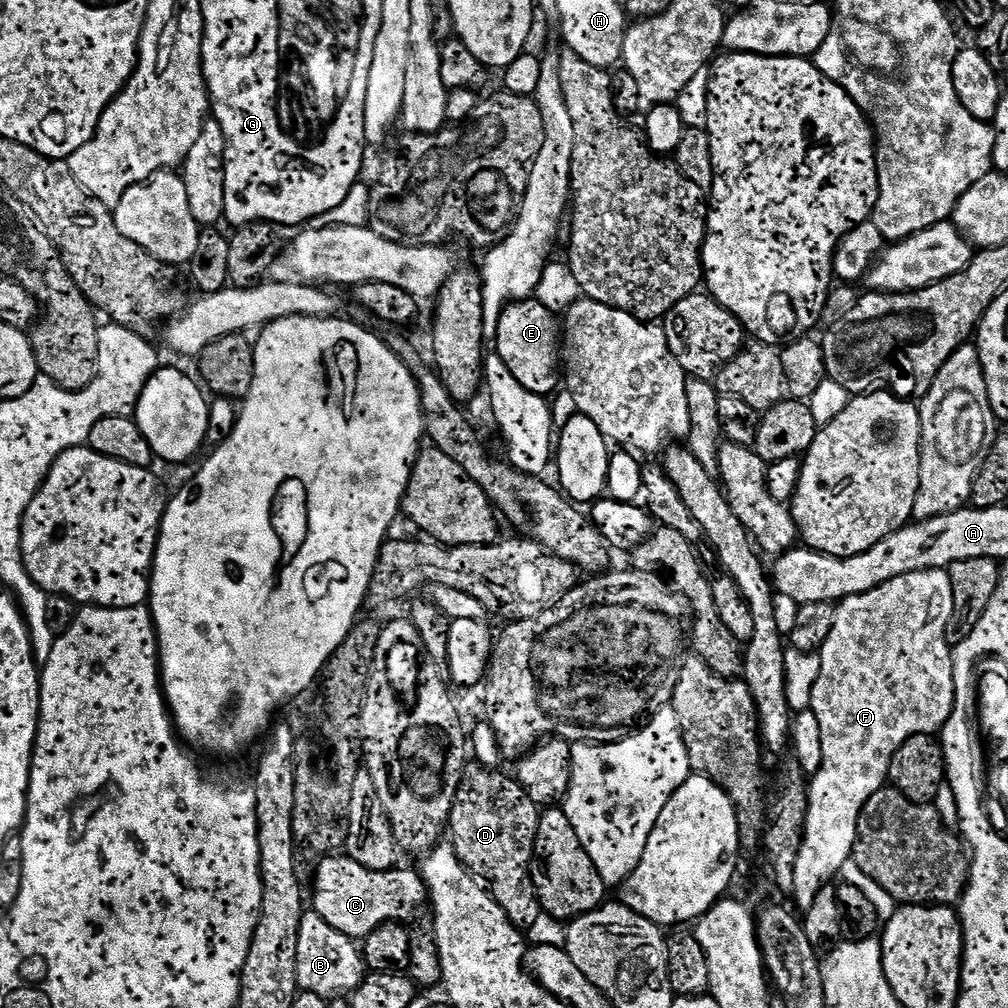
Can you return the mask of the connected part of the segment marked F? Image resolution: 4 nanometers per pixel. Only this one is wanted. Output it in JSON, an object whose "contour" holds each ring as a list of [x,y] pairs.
{"contour":[[[935,568],[928,571],[914,571],[904,574],[901,578],[891,579],[882,586],[866,594],[848,596],[838,606],[839,610],[834,614],[834,626],[825,644],[818,651],[820,658],[820,673],[818,682],[814,682],[814,694],[812,695],[811,711],[818,714],[818,722],[822,725],[822,766],[815,776],[811,777],[808,784],[808,813],[804,823],[804,838],[800,843],[798,858],[794,870],[794,882],[791,895],[796,896],[795,907],[807,910],[814,906],[814,900],[823,888],[833,883],[832,879],[844,868],[844,863],[852,860],[852,851],[856,845],[858,834],[858,818],[866,806],[866,802],[879,788],[885,787],[889,779],[888,771],[894,754],[907,740],[915,736],[930,736],[939,733],[944,723],[950,718],[954,710],[954,662],[952,661],[953,645],[948,643],[948,627],[950,618],[954,614],[954,592],[952,575],[947,569]]]}

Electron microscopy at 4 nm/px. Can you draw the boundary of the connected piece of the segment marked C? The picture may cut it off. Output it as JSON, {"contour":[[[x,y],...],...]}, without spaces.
{"contour":[[[347,854],[325,856],[317,864],[320,865],[316,868],[316,881],[312,884],[311,907],[322,918],[326,918],[326,922],[330,922],[334,930],[351,936],[357,942],[363,941],[365,936],[369,936],[383,924],[411,921],[429,899],[428,887],[425,886],[423,877],[419,871],[413,869],[412,872],[408,868],[402,869],[403,867],[390,872],[372,872],[366,866],[354,862]]]}

